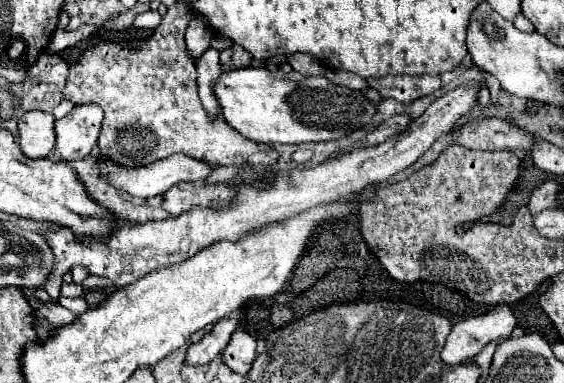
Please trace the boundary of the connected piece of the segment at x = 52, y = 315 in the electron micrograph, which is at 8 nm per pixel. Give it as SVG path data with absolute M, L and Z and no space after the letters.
M37 302L37 314L39 316L45 316L47 322L55 324L57 328L61 328L63 324L69 324L71 320L75 320L75 314L69 312L67 308L63 308L61 304L39 304Z

